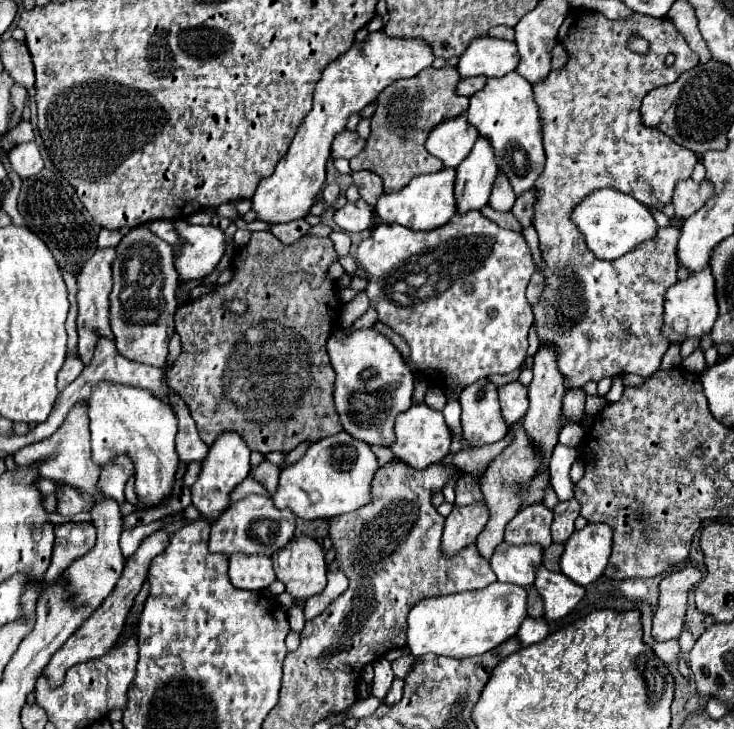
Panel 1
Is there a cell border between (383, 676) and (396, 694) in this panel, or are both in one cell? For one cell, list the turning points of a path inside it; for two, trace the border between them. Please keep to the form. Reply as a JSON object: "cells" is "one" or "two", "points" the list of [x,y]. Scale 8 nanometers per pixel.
{"cells":"two","points":[[382,701],[386,697],[386,694],[388,693],[388,690],[390,689],[390,686],[392,685],[392,682],[394,681],[395,677]]}

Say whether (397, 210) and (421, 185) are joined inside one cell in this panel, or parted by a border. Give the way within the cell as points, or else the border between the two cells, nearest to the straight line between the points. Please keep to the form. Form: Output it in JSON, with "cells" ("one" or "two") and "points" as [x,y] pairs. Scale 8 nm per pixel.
{"cells":"one","points":[[397,205]]}

